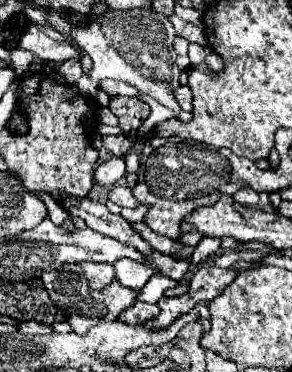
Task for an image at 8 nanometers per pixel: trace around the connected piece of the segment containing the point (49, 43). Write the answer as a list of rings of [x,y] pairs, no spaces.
[[[34,25],[20,39],[20,47],[36,53],[40,59],[54,61],[54,63],[62,63],[68,59],[76,59],[76,61],[82,59],[82,53],[74,45],[70,45],[68,41],[56,41],[56,39],[48,37],[46,33],[42,33]]]

